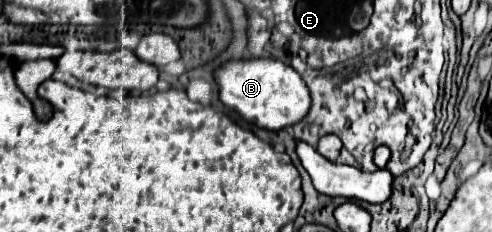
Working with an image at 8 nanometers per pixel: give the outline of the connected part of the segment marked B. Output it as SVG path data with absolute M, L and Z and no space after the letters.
M230 60L216 72L216 80L220 88L220 100L228 108L234 108L248 122L254 122L266 130L284 130L302 122L312 106L310 88L302 76L280 60Z

